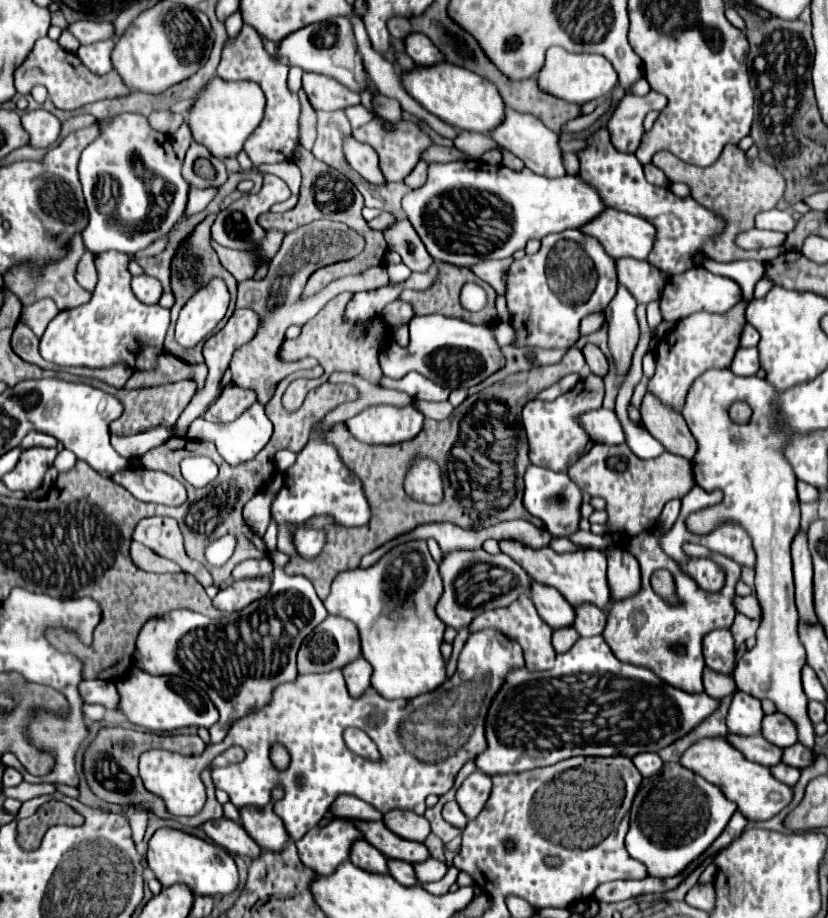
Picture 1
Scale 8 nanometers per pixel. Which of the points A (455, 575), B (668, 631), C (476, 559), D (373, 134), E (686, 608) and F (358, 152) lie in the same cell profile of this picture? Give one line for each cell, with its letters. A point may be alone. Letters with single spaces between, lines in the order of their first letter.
A C
B E
D
F

